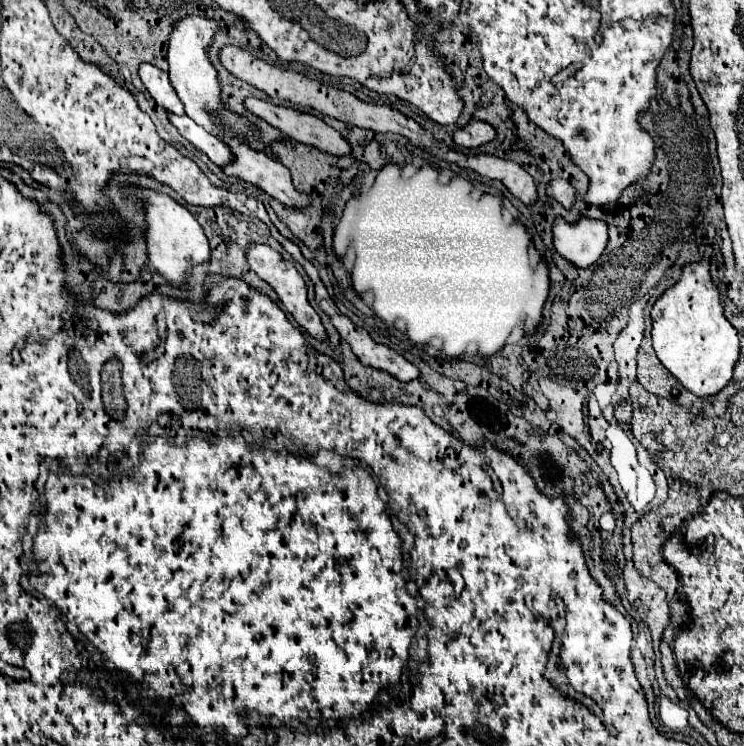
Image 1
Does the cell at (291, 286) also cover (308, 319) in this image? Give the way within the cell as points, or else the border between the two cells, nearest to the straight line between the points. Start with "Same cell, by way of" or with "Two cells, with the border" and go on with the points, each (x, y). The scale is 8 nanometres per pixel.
Same cell, by way of (299, 304)

